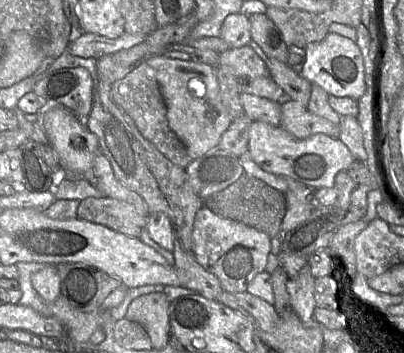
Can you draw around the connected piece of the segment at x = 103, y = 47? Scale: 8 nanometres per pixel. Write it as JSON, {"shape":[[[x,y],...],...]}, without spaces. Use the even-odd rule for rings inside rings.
{"shape":[[[124,32],[120,37],[110,39],[91,33],[83,33],[78,40],[70,42],[68,50],[74,56],[98,60],[103,56],[113,55],[145,42],[147,37],[148,35],[134,35]]]}

